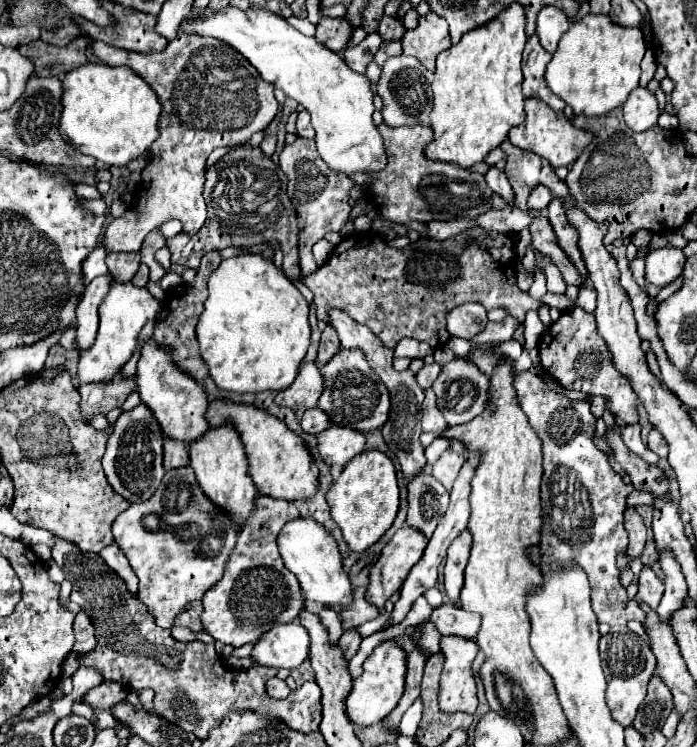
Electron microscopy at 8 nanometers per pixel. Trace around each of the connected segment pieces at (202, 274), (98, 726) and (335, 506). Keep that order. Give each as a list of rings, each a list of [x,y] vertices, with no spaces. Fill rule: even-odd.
[[[210,251],[202,257],[202,263],[200,263],[200,269],[196,271],[196,277],[192,283],[180,283],[178,287],[166,291],[164,299],[162,299],[162,309],[156,317],[156,329],[154,329],[154,335],[152,339],[162,345],[162,347],[168,347],[170,353],[174,355],[174,363],[176,367],[180,367],[184,373],[188,373],[196,383],[202,383],[208,373],[206,373],[206,365],[202,365],[202,359],[198,357],[198,341],[196,341],[196,333],[194,333],[194,327],[198,323],[198,317],[204,309],[204,301],[208,297],[208,289],[206,289],[206,283],[208,283],[208,277],[212,275],[214,269],[218,269],[222,257],[218,251]]]
[[[94,709],[94,729],[102,731],[102,729],[119,729],[122,725],[116,721],[109,710]]]
[[[362,451],[342,469],[342,475],[328,489],[326,501],[352,551],[362,553],[390,529],[398,513],[398,493],[396,469],[382,451]]]

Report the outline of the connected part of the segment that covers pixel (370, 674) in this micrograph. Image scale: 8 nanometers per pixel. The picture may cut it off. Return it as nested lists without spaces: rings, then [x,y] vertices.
[[[386,641],[386,643],[380,643],[372,651],[372,655],[364,661],[364,667],[362,667],[364,671],[358,679],[354,679],[352,691],[348,693],[344,701],[346,713],[352,723],[360,727],[368,727],[390,715],[390,711],[396,707],[396,703],[400,701],[404,693],[404,675],[406,675],[406,657],[404,655],[406,653],[402,653],[402,649],[394,645],[394,641]]]

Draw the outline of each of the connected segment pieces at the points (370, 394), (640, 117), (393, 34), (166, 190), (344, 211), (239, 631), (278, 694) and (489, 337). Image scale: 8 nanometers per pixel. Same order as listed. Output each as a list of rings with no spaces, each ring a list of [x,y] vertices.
[[[342,347],[320,371],[324,377],[324,393],[320,395],[318,407],[330,417],[332,425],[350,427],[360,433],[366,433],[372,429],[380,429],[388,421],[390,393],[368,365],[362,349]]]
[[[644,87],[634,89],[634,93],[630,93],[628,101],[624,103],[626,125],[630,125],[630,129],[634,129],[638,133],[654,127],[658,121],[658,115],[660,113],[658,113],[656,97],[654,97],[654,93],[650,93]]]
[[[384,15],[382,21],[380,21],[380,29],[378,29],[378,33],[380,33],[380,37],[382,37],[384,41],[400,41],[400,39],[404,37],[406,31],[388,31],[388,17]]]
[[[178,33],[178,37],[172,39],[162,53],[146,53],[146,55],[108,47],[102,41],[94,41],[92,51],[112,67],[124,65],[130,67],[134,73],[138,73],[154,89],[162,105],[162,115],[158,125],[160,135],[150,147],[150,161],[142,171],[142,183],[136,193],[134,205],[128,207],[122,217],[108,223],[102,245],[108,251],[140,251],[144,237],[170,219],[182,221],[184,231],[194,235],[206,221],[206,203],[202,197],[202,187],[204,187],[204,167],[208,155],[216,147],[236,147],[246,143],[254,133],[262,131],[276,117],[278,101],[274,97],[274,87],[262,81],[262,77],[254,73],[254,67],[240,53],[234,53],[234,49],[228,49],[228,45],[222,45],[222,41],[214,41],[210,37],[186,37],[184,33]]]
[[[298,137],[292,145],[286,145],[280,153],[280,169],[288,177],[288,197],[298,213],[300,227],[300,271],[302,277],[312,275],[318,265],[312,257],[312,245],[324,237],[328,231],[340,231],[350,215],[348,191],[354,185],[346,173],[334,173],[318,155],[314,139]]]
[[[258,497],[256,509],[240,531],[236,547],[226,563],[224,577],[206,591],[202,597],[202,627],[214,641],[240,647],[244,643],[256,643],[266,629],[272,629],[280,623],[290,623],[304,609],[302,589],[294,573],[290,573],[278,553],[276,537],[284,523],[300,517],[300,511],[290,501],[280,501],[272,497]]]
[[[272,677],[266,681],[266,691],[272,699],[286,699],[290,695],[290,687],[286,685],[286,681],[282,681],[278,677]]]
[[[506,315],[500,323],[488,323],[486,329],[482,333],[478,333],[478,337],[474,337],[474,345],[486,345],[492,341],[508,341],[508,339],[512,339],[518,325],[520,325],[520,321],[512,315]]]

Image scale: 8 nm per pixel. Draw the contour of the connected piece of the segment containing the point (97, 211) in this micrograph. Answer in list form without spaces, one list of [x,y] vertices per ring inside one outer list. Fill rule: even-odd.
[[[102,199],[83,200],[82,207],[94,215],[104,215],[108,211],[108,207]]]

